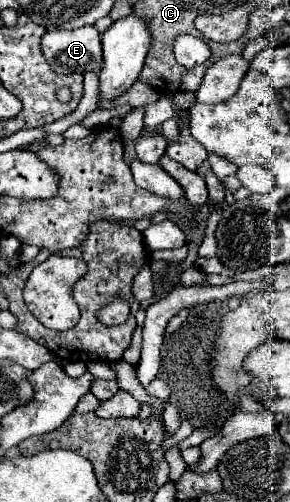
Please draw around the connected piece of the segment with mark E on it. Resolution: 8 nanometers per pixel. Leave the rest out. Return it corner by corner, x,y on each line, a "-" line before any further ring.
94,26
54,30
42,36
42,54
58,74
84,74
102,68
102,42

